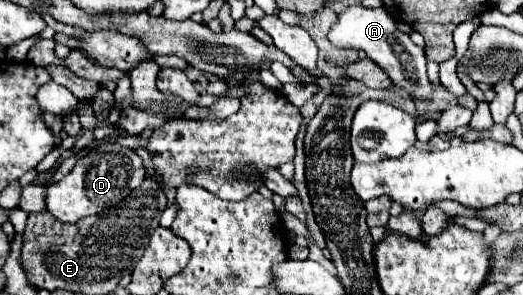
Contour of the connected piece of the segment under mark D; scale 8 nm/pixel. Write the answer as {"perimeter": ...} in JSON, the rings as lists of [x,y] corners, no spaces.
{"perimeter":[[[121,146],[115,152],[105,152],[103,148],[91,148],[77,160],[71,174],[67,174],[57,184],[47,186],[47,210],[59,220],[75,224],[85,216],[99,214],[101,210],[117,206],[143,180],[145,180],[145,168],[141,158],[133,150]]]}

